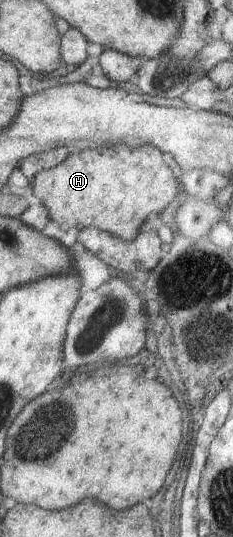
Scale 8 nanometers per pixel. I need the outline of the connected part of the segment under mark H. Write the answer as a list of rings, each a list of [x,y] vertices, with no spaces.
[[[150,144],[136,149],[130,145],[110,145],[73,150],[58,167],[38,173],[32,188],[61,230],[94,227],[124,241],[136,241],[146,219],[152,213],[160,217],[160,211],[178,195],[178,181],[164,161],[164,152]]]

